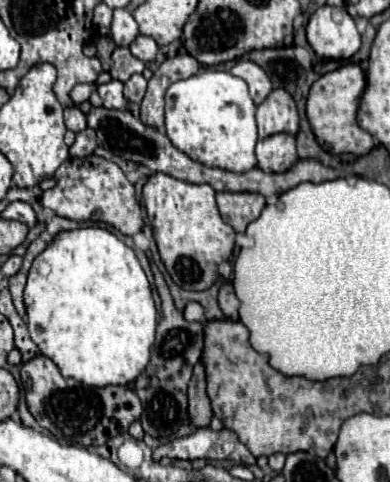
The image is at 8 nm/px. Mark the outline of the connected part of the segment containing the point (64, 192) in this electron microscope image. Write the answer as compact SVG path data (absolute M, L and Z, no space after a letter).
M90 155L84 159L66 159L54 173L56 185L50 191L44 191L40 197L42 207L54 211L60 217L72 219L72 221L102 221L114 229L118 229L122 235L136 235L142 231L142 211L136 201L134 185L128 181L124 171L102 157Z

